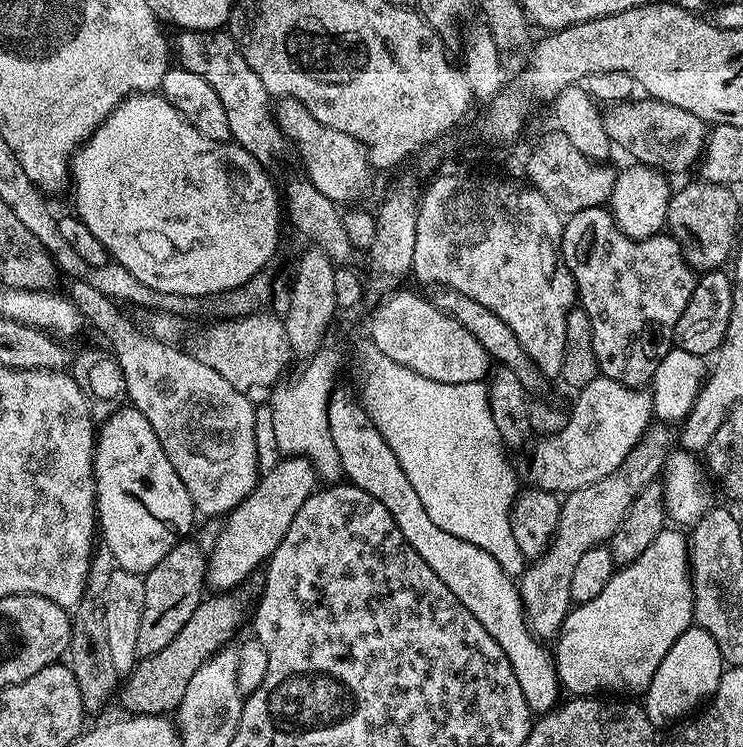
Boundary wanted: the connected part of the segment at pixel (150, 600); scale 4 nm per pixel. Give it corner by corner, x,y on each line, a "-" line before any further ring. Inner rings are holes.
192,538
181,539
149,572
143,573
146,602
142,602
142,622
138,622
137,657
154,655
175,638
198,609
206,592
206,556

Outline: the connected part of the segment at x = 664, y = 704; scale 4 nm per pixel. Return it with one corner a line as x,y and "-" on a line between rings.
699,626
690,627
675,640
644,691
642,707
651,724
662,728
690,711
702,699
715,695
723,671
724,659
714,638

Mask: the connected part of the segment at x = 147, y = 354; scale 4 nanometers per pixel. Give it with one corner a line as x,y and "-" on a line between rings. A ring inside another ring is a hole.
82,280
71,281
72,292
70,299
76,305
81,317
88,320
96,328
104,331
109,340
111,351
117,362
122,366
122,374
126,378
126,396
131,407
137,408
154,426
154,434
158,434
158,442
162,442
162,450
166,450
166,458
170,458
170,466
182,478
182,486
192,499
192,507
197,513
204,516
221,517
241,504
254,490
258,479
256,472
256,412
245,393
239,392
222,374
210,370
203,362
198,362
183,347
172,342
153,340
151,335
139,336
136,328
124,316
116,316
117,305
88,286

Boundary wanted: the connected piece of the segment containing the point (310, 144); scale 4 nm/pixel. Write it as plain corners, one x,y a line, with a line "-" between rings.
293,96
277,99
274,111
278,126
294,145
295,154
297,152
304,163
306,177
318,188
319,193
338,204
347,205
359,201
356,199
363,194
364,187
368,184
368,172
370,173
368,149
350,134
342,134
342,130
334,130
318,122
318,118
314,118
314,114
310,114
310,110
306,110
306,106

